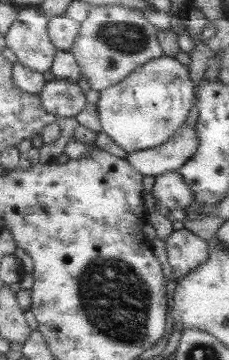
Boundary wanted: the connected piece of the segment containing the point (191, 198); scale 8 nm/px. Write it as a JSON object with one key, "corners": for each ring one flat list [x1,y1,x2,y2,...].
{"corners":[[177,170,156,176,152,194,159,203,173,208,187,208,195,202,196,194,189,188,184,176]]}

